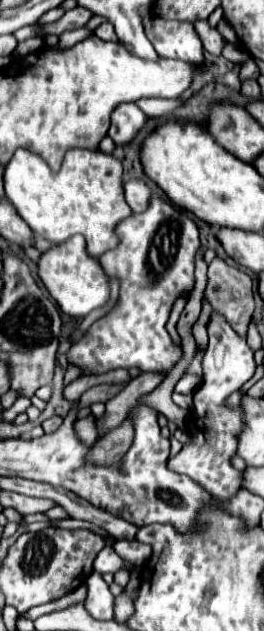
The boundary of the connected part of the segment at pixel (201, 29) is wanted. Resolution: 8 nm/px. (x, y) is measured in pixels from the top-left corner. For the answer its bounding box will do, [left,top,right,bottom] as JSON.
[194,19,226,57]

